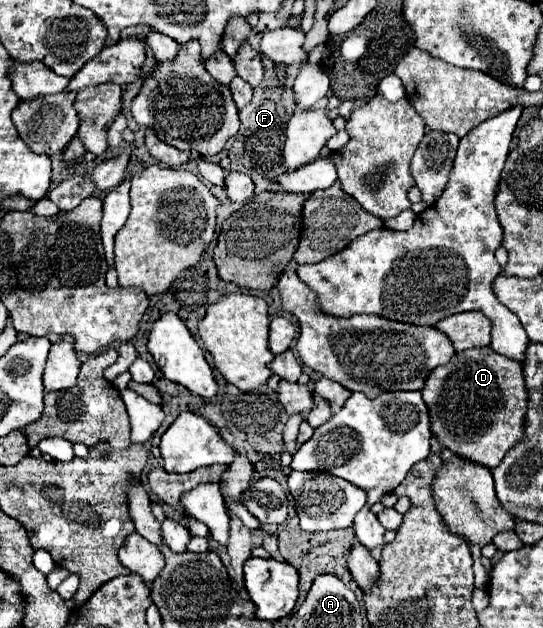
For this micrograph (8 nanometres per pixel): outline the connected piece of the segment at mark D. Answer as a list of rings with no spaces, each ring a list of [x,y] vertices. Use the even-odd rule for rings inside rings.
[[[489,346],[457,352],[447,364],[431,370],[421,394],[439,444],[487,468],[499,466],[507,450],[523,438],[527,390],[521,372],[521,364],[495,354]]]

